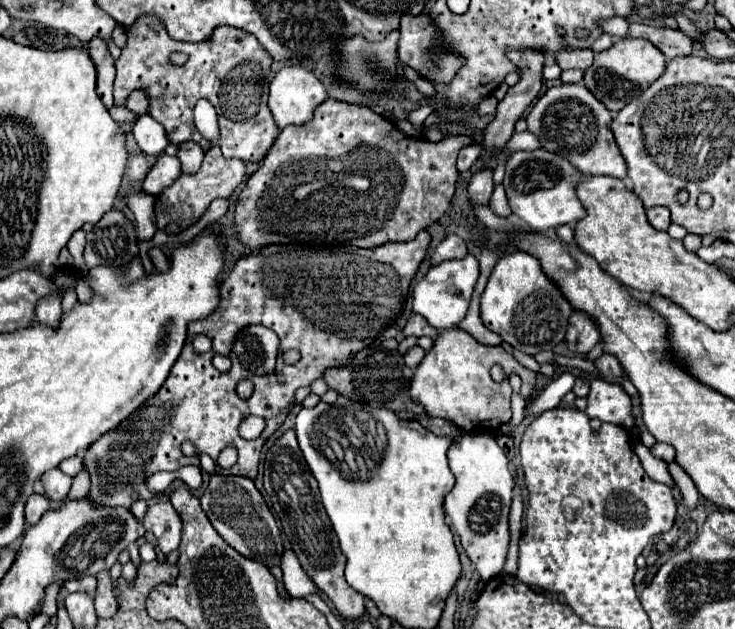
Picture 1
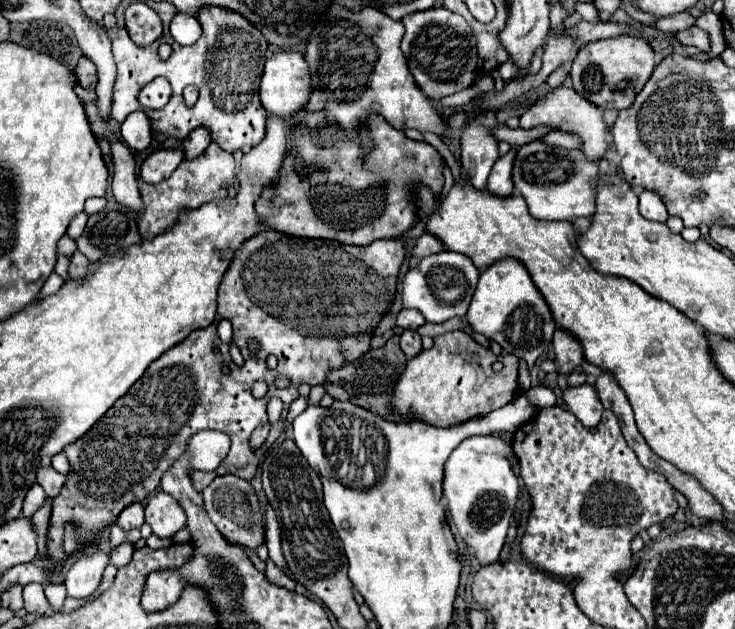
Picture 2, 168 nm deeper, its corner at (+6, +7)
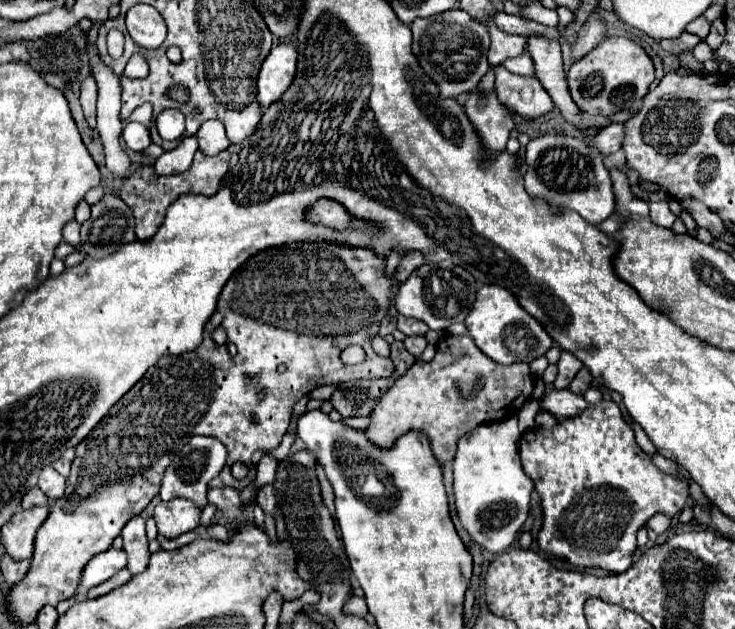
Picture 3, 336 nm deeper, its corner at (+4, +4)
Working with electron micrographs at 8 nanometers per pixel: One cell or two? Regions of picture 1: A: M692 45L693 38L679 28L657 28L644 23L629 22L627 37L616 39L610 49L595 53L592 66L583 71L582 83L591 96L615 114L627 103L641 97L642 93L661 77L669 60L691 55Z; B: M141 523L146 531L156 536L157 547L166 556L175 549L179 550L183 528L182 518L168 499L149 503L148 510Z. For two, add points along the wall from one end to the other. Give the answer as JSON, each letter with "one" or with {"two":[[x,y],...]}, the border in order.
{"A":{"two":[[627,36],[644,38],[651,42],[668,60]]},"B":"one"}

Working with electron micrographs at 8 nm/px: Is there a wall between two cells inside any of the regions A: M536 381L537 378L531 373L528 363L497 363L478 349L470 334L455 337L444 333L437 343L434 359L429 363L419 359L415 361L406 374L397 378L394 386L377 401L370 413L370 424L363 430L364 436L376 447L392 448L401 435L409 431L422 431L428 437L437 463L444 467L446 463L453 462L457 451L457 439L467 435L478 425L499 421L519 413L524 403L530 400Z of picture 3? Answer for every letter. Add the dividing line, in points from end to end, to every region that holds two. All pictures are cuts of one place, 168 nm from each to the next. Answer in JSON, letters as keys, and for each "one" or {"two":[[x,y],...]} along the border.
{"A":"one"}

